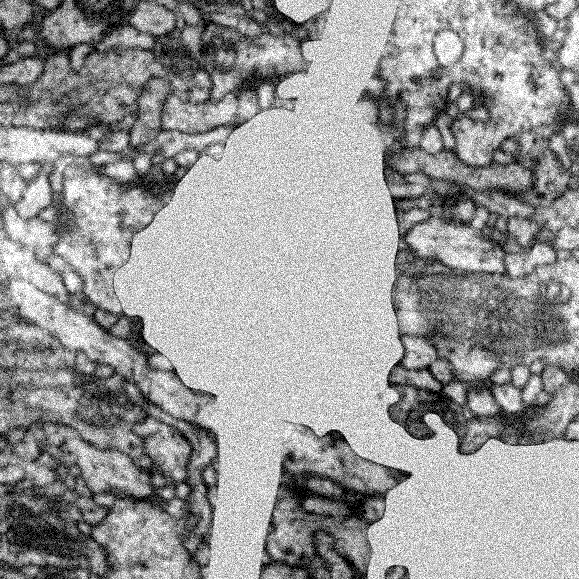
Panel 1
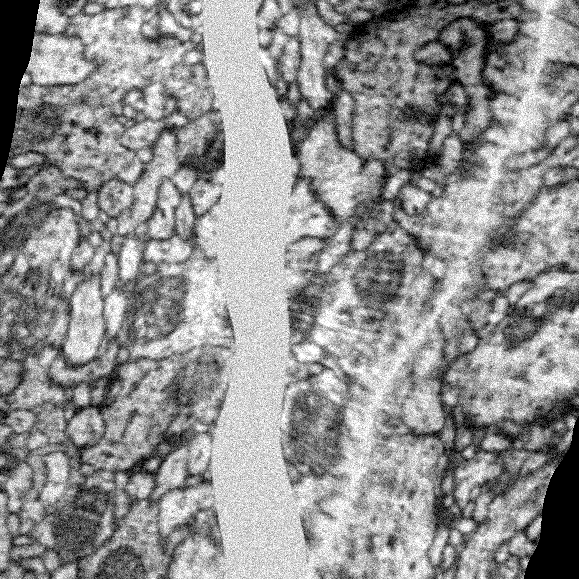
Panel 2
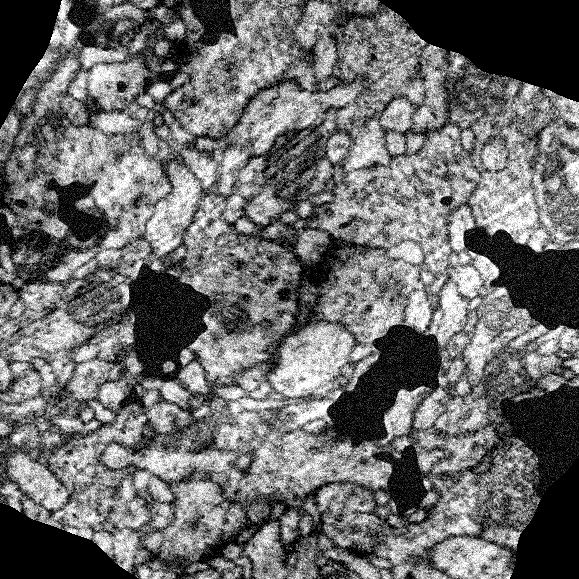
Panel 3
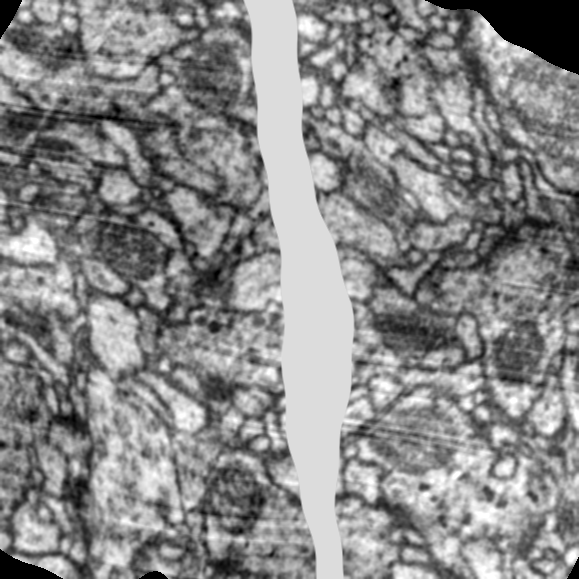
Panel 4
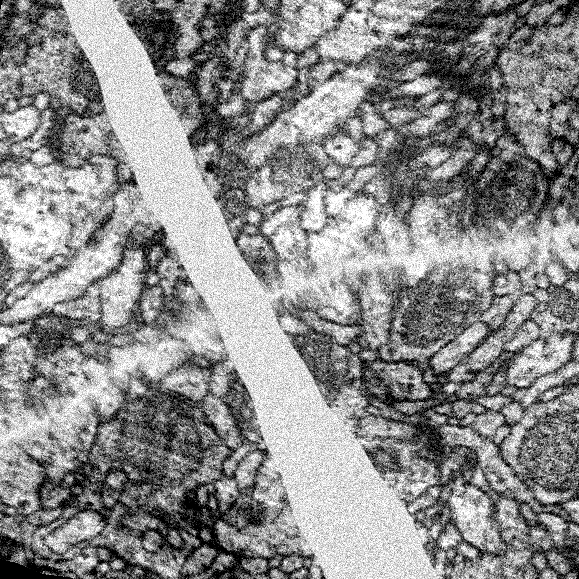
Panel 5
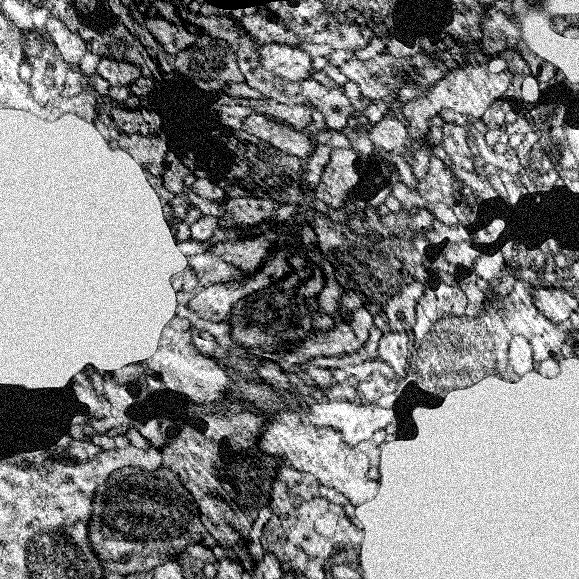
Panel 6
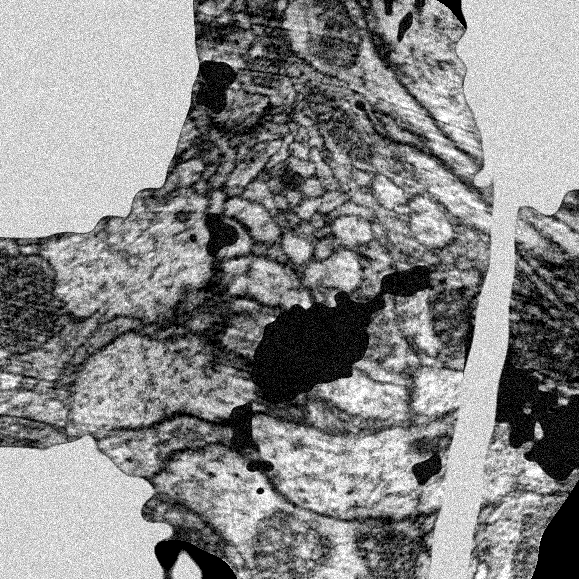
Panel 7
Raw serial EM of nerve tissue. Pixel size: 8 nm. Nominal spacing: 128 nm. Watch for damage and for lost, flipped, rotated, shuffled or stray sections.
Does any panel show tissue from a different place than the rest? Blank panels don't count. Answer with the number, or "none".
7

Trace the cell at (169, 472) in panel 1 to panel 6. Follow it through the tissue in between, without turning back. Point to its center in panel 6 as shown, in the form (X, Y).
(362, 422)

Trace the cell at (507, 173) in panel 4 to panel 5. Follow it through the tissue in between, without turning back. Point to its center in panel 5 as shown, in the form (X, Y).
(485, 423)

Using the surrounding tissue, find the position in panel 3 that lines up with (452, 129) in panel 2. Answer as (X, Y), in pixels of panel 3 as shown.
(145, 436)

